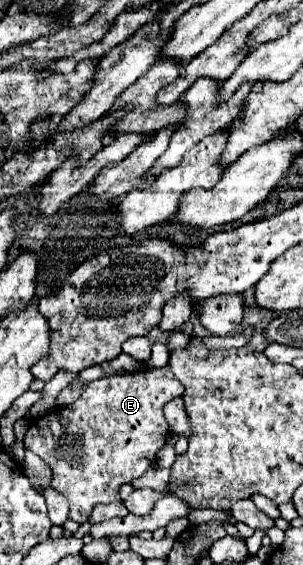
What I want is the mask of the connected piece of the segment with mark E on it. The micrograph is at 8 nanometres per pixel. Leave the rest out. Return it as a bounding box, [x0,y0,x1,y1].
[24,365,184,523]

